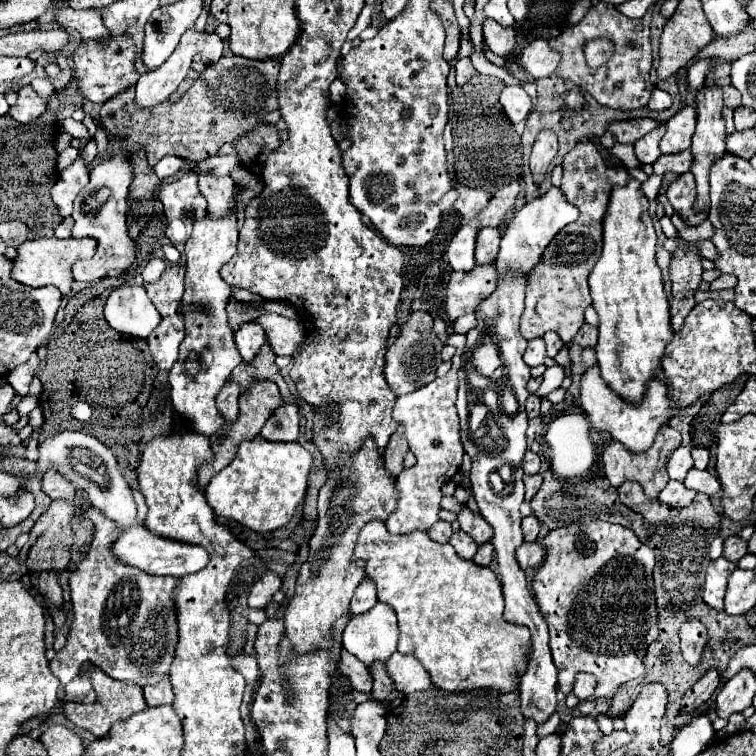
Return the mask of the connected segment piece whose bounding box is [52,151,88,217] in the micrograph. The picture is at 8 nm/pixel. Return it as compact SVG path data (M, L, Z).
M80 151L80 157L60 173L58 183L52 189L52 201L56 203L58 213L62 217L72 215L72 203L86 183L88 183L88 165L84 163Z

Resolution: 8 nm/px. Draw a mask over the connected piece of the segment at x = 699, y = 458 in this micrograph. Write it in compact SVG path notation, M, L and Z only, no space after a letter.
M692 447L692 459L696 469L706 469L710 463L710 453L704 447Z

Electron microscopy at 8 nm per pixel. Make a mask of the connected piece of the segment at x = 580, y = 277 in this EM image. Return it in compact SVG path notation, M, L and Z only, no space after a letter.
M592 141L576 143L576 147L564 157L562 167L564 167L564 175L562 175L560 189L566 193L568 201L572 201L580 209L580 217L578 217L578 221L566 225L552 239L552 243L546 247L540 263L534 265L534 269L530 271L528 287L526 287L526 309L520 319L520 329L526 339L542 337L546 331L556 331L564 343L570 343L572 337L578 333L578 329L584 323L586 307L592 305L592 297L590 297L590 289L588 289L588 275L602 251L602 221L604 221L604 215L606 215L606 209L610 203L610 193L616 185L626 185L630 175L628 175L626 167L606 167L600 149Z

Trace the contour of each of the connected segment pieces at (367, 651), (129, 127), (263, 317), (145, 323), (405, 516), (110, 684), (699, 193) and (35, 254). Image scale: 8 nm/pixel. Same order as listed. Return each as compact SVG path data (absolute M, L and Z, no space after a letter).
M380 601L370 611L352 617L342 633L344 649L366 665L372 665L374 659L386 663L396 651L396 641L396 613L390 605Z
M236 55L234 57L220 57L216 63L206 67L206 71L194 81L194 85L182 95L180 101L176 101L176 103L166 101L166 103L156 105L156 107L142 109L136 105L134 85L132 85L102 105L100 123L112 135L124 137L128 145L144 147L148 153L150 165L156 165L164 155L176 155L176 157L182 157L188 161L202 161L204 157L216 155L224 143L234 143L240 135L256 129L256 125L262 123L262 117L266 113L280 109L278 89L276 89L278 69L280 69L280 61L274 61L274 59L252 61L252 59L236 57Z
M254 309L254 311L258 315L254 319L254 323L258 323L266 331L272 351L276 355L292 355L296 345L302 341L304 333L306 333L304 325L296 319L288 319L278 313L270 313L266 309Z
M142 285L114 289L106 299L104 315L114 331L134 335L138 339L148 339L160 323L160 313L148 299Z
M450 333L446 343L458 349L452 359L452 369L444 377L428 383L426 387L400 395L392 411L392 417L404 429L404 437L408 441L410 451L416 455L416 465L412 469L404 469L396 479L398 505L396 505L396 511L386 519L386 527L392 535L410 533L414 529L428 531L438 521L440 499L442 499L440 487L448 483L462 465L464 449L460 443L460 433L458 433L460 425L458 425L458 413L456 413L454 401L458 391L458 369L462 367L466 337Z
M84 663L80 673L78 675L86 675L90 673L90 681L92 681L92 687L96 691L96 699L94 703L66 703L66 709L64 709L64 717L68 719L70 725L76 725L80 729L88 729L92 735L96 737L102 737L108 733L110 725L118 719L126 719L130 717L132 713L138 713L146 707L144 703L144 695L142 695L142 687L140 685L134 685L134 683L124 683L124 681L116 681L112 677L108 677L98 665L94 663Z
M704 87L700 89L698 97L696 97L696 109L698 109L698 125L696 125L696 133L692 137L692 167L690 173L696 177L696 201L694 201L694 211L698 213L706 213L710 207L710 199L708 199L708 175L712 165L726 153L726 131L724 131L724 119L722 119L722 91L718 87Z
M30 239L24 241L18 247L18 257L14 259L14 267L12 267L12 277L28 287L46 287L46 285L54 285L60 289L62 295L70 295L72 293L72 265L80 259L90 259L94 255L96 249L96 241L94 239Z

